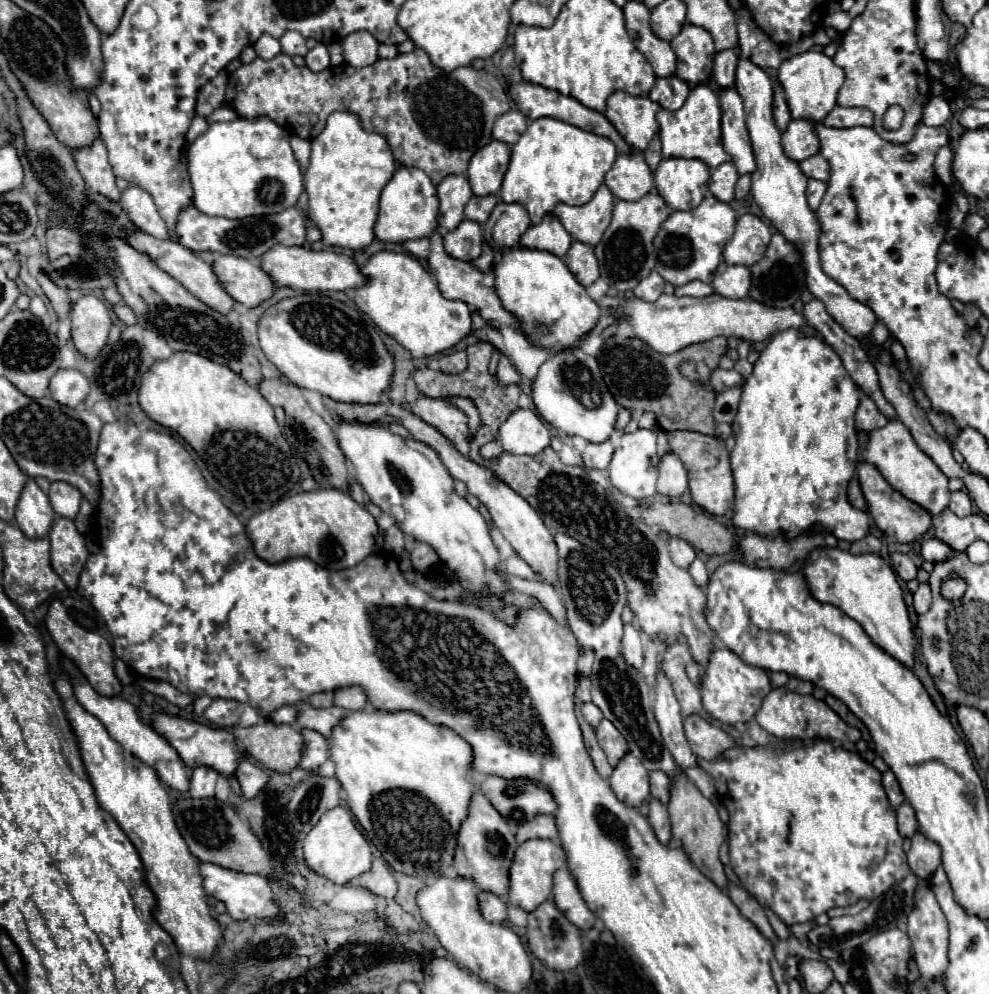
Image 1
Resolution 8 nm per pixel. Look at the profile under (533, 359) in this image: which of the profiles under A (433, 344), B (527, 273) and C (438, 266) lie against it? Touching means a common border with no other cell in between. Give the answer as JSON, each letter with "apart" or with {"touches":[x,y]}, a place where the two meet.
{"A":"apart","B":{"touches":[526,337]},"C":{"touches":[512,327]}}

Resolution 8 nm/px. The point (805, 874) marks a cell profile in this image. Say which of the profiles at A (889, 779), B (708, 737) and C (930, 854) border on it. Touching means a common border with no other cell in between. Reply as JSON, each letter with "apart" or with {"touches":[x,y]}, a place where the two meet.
{"A":{"touches":[885,793]},"B":{"touches":[720,757]},"C":{"touches":[907,863]}}

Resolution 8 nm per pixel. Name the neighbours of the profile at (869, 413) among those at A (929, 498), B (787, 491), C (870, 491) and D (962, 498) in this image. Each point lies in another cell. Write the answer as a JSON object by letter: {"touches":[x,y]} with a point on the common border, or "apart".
{"A":{"touches":[878,427]},"B":{"touches":[855,412]},"C":"apart","D":"apart"}

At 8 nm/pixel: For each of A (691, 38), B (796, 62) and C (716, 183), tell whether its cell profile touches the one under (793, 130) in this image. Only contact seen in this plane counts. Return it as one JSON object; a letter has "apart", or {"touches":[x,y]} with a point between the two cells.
{"A":"apart","B":{"touches":[804,119]},"C":"apart"}

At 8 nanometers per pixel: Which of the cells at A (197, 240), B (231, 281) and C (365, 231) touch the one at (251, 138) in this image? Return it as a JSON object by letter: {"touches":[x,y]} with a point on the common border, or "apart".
{"A":{"touches":[242,217]},"B":"apart","C":{"touches":[303,182]}}

